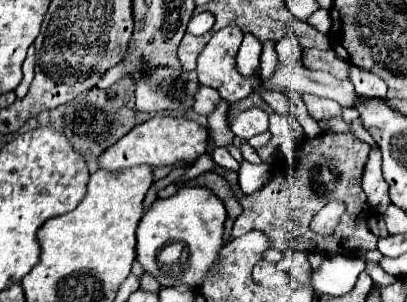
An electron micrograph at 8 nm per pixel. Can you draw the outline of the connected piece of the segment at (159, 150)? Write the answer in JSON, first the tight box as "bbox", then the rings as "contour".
{"bbox":[98,117,208,171],"contour":[[[152,117],[146,123],[134,127],[134,131],[130,131],[114,147],[110,147],[98,159],[98,165],[108,171],[136,165],[150,165],[150,167],[164,167],[176,163],[192,165],[200,155],[206,153],[206,147],[208,147],[208,131],[200,127],[196,121],[178,117]]]}

